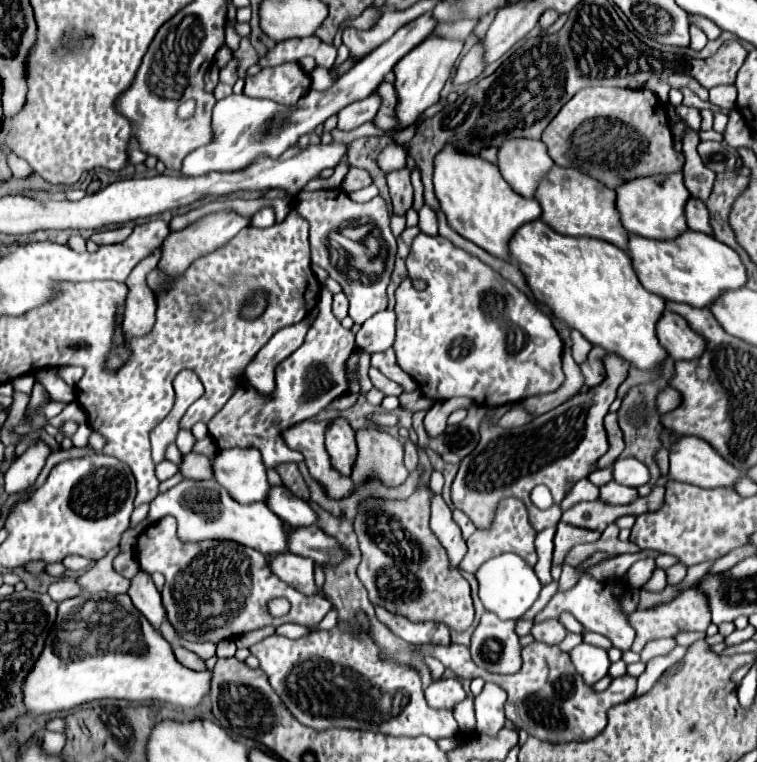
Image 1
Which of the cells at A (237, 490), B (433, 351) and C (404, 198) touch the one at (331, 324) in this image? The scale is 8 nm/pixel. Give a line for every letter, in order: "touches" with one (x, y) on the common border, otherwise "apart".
A: touches (247, 447)
B: apart
C: apart

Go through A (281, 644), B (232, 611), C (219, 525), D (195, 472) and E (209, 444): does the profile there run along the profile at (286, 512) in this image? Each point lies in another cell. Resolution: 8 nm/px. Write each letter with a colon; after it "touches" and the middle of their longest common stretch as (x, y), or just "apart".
A: apart
B: apart
C: touches (275, 513)
D: apart
E: apart

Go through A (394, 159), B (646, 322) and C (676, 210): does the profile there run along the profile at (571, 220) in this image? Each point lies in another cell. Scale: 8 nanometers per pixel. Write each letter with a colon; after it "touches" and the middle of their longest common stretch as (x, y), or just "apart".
A: apart
B: touches (583, 236)
C: touches (619, 213)

